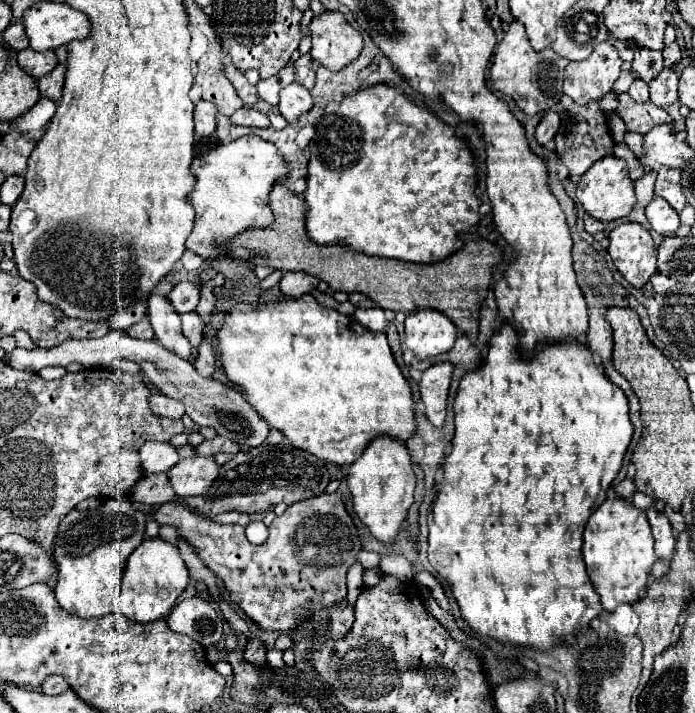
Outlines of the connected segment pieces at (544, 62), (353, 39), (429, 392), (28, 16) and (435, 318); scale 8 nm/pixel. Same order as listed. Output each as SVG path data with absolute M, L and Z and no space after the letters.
M513 21L503 35L503 41L497 45L497 51L493 55L493 65L489 71L491 83L497 91L511 97L517 105L517 109L525 111L527 115L537 115L549 111L555 103L559 103L563 91L563 69L567 67L567 59L555 55L555 51L533 51L529 45L525 27L519 21Z
M323 11L321 15L313 17L309 27L313 37L311 59L321 63L325 69L341 71L359 57L363 37L341 13Z
M437 363L427 371L423 371L423 377L419 383L427 419L435 427L443 427L445 423L451 375L453 375L453 363Z
M39 1L23 15L29 47L35 51L57 49L73 39L87 39L91 31L89 23L85 13L57 1Z
M417 311L405 319L405 345L417 359L429 359L451 351L457 327L439 311Z

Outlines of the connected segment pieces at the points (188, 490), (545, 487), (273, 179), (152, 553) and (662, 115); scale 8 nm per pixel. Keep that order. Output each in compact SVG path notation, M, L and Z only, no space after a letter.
M195 455L179 461L167 475L179 497L195 497L207 493L207 487L219 477L219 465L213 457Z
M503 325L489 343L489 355L485 363L473 371L467 373L461 383L455 397L455 437L451 440L451 449L443 458L441 467L435 473L433 479L436 496L431 509L429 519L429 563L433 569L447 579L451 585L451 593L459 603L461 617L465 623L481 633L487 635L503 645L521 645L521 647L533 647L539 651L547 651L561 643L567 635L579 635L587 631L591 619L599 617L603 611L597 591L593 589L589 575L585 571L581 543L583 543L583 529L589 519L589 515L605 501L605 493L611 485L611 481L617 477L625 451L633 437L633 425L629 421L629 407L623 391L619 387L613 387L613 383L605 377L605 373L595 365L591 351L585 343L579 341L565 341L565 343L553 343L549 347L537 347L537 353L533 359L523 359L523 355L517 351L517 333L513 327Z
M245 135L231 143L217 145L201 157L195 157L191 171L197 181L187 199L195 209L195 227L187 237L185 247L203 259L221 255L233 235L245 229L269 227L273 221L269 193L275 183L289 177L287 161L277 153L273 143L255 135Z
M147 537L131 555L123 571L121 593L115 601L115 607L127 615L131 621L147 623L163 619L171 613L177 597L189 583L187 567L179 555L179 549L161 537Z
M613 91L613 93L617 97L615 113L623 119L627 131L635 131L639 135L645 135L655 125L661 125L661 123L671 123L673 125L667 111L653 105L651 101L635 103L627 93L619 93L619 91Z

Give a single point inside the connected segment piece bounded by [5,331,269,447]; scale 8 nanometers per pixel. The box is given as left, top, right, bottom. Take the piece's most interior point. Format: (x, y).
(209, 402)

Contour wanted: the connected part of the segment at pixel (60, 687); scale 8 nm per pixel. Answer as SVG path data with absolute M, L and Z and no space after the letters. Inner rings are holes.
M49 677L43 687L41 687L41 693L45 695L61 695L63 691L69 689L69 683L63 679L63 677Z

